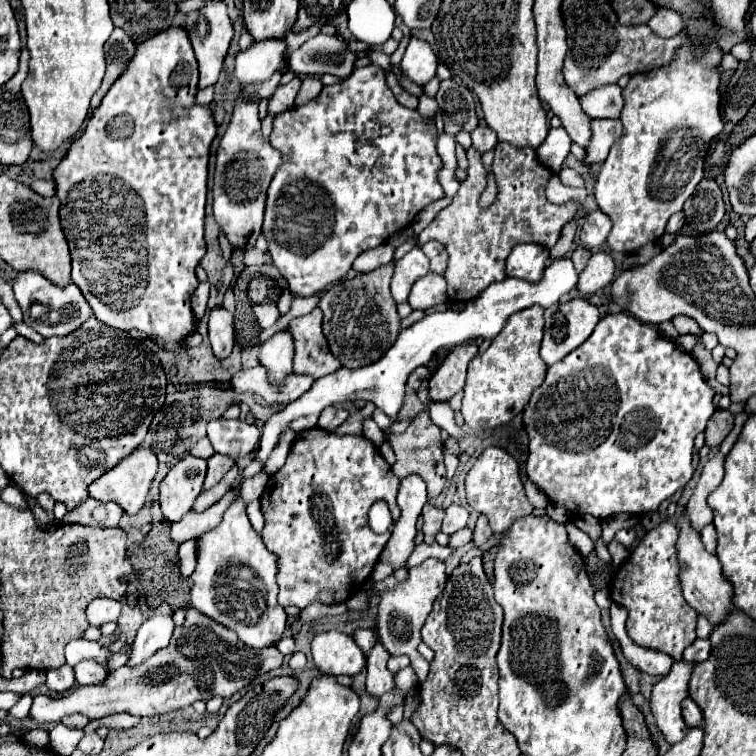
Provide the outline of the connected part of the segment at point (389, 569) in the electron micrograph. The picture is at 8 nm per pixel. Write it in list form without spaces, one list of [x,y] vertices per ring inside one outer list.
[[[379,561],[377,565],[375,565],[375,569],[373,569],[373,579],[375,579],[375,583],[379,583],[379,581],[383,581],[385,577],[389,577],[389,575],[393,575],[393,565],[389,565],[389,563],[383,563],[383,561]]]

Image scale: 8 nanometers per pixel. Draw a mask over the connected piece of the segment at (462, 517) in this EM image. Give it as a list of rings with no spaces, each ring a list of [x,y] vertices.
[[[453,503],[453,505],[449,505],[449,507],[445,509],[445,519],[443,519],[441,531],[447,533],[447,535],[453,535],[455,531],[459,531],[459,529],[463,529],[463,527],[467,525],[467,519],[469,519],[467,509]]]

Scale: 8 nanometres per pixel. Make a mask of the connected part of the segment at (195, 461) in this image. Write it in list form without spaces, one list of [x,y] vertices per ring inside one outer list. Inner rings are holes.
[[[185,455],[159,485],[159,505],[163,515],[175,523],[179,521],[193,505],[197,495],[203,489],[203,479],[207,471],[207,461],[195,455]]]

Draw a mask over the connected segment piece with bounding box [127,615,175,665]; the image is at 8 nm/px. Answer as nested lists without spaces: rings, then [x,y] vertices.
[[[155,615],[155,617],[147,619],[139,627],[137,637],[131,643],[127,665],[141,665],[141,661],[149,659],[157,649],[169,645],[173,629],[175,629],[175,625],[169,615]]]

